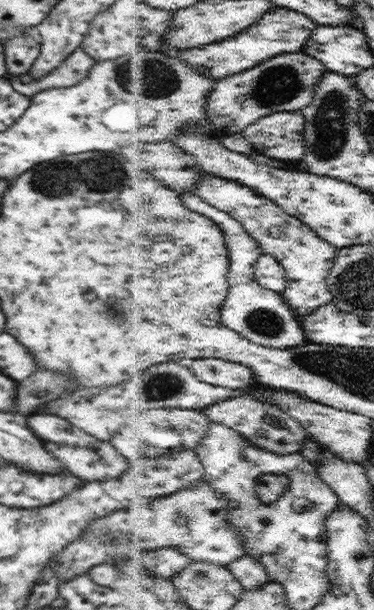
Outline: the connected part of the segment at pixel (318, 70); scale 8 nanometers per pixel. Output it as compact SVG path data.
M304 50L274 55L273 59L246 72L217 79L217 86L209 98L211 122L223 134L244 132L275 112L303 111L312 106L317 88L327 72L329 68L323 60Z

